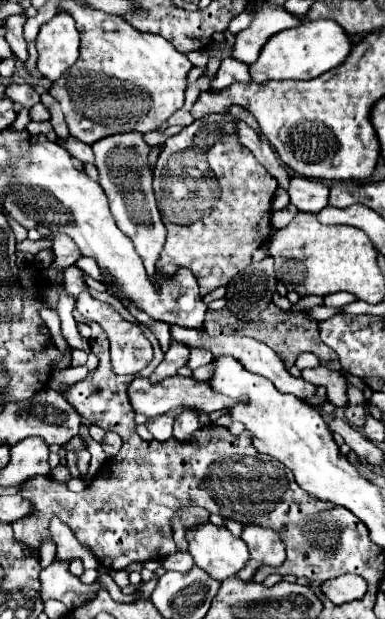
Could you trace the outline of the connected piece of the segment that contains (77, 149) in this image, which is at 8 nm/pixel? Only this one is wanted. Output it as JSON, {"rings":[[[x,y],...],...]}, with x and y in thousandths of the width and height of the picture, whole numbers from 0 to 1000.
{"rings":[[[184,218],[174,225],[148,225],[148,231],[164,241],[174,241],[195,257],[205,257],[216,263],[242,263],[242,244],[236,244],[236,237],[226,231],[210,231],[205,225],[195,225]]]}

